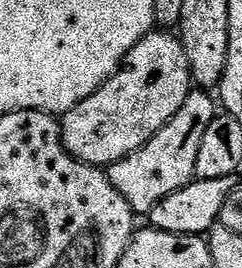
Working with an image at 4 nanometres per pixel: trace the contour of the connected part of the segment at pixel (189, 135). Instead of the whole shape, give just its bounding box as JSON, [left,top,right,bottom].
[107,89,219,216]

